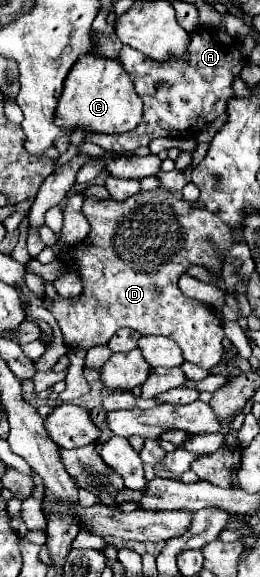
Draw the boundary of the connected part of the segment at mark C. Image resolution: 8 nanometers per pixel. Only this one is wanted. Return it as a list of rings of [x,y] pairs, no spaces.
[[[85,54],[67,74],[63,94],[55,108],[55,124],[61,128],[83,130],[87,134],[123,134],[133,130],[143,118],[141,98],[131,88],[129,74],[119,60]]]

